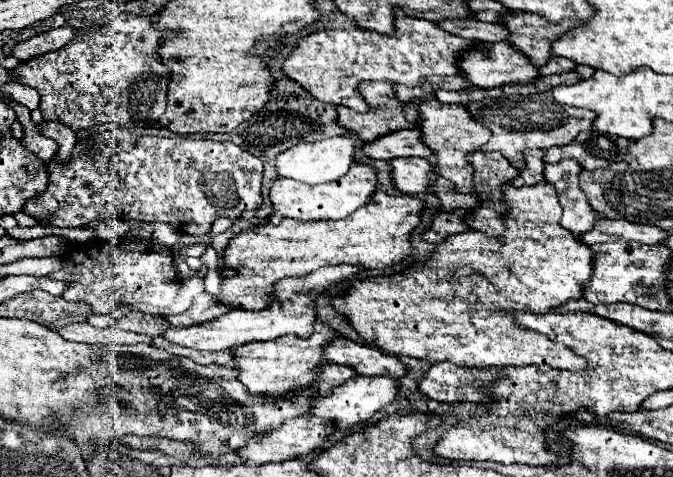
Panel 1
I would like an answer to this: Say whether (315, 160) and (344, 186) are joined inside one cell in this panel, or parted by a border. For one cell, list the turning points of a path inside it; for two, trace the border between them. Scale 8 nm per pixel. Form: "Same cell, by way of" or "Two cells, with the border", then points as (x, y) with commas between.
Two cells, with the border (278, 177), (291, 178), (307, 185), (330, 183), (339, 179), (339, 177), (344, 177), (354, 162)

